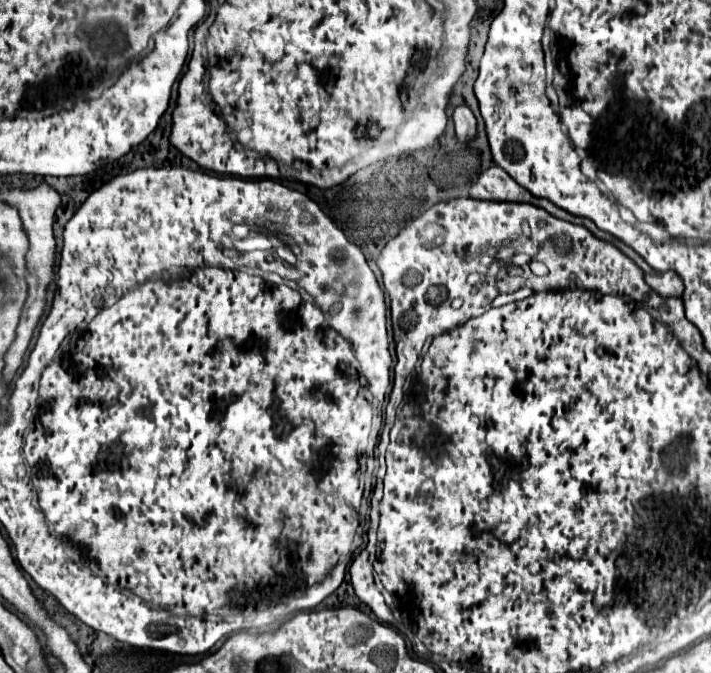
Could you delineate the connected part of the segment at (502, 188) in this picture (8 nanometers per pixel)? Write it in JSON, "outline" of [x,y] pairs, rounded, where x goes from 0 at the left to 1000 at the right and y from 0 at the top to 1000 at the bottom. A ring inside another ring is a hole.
{"outline":[[[700,245],[686,248],[678,254],[672,269],[661,278],[661,293],[664,296],[681,296],[681,299],[734,299],[734,302],[748,302],[754,308],[768,311],[776,319],[779,305],[771,299],[757,299],[748,287],[740,287],[709,251]]]}

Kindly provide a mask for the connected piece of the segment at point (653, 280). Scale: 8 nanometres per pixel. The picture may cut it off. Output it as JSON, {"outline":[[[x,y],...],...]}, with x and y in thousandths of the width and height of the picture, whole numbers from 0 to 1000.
{"outline":[[[835,346],[841,355],[850,355],[850,358],[858,358],[861,364],[866,364],[878,379],[883,379],[903,403],[906,403],[906,415],[909,421],[928,438],[934,441],[956,441],[959,432],[962,432],[962,423],[959,423],[959,415],[951,409],[951,406],[920,406],[920,400],[914,400],[914,394],[909,394],[909,388],[903,388],[903,382],[897,382],[897,376],[892,376],[883,364],[875,364],[875,358],[864,358],[864,352],[858,352],[855,346]]]}

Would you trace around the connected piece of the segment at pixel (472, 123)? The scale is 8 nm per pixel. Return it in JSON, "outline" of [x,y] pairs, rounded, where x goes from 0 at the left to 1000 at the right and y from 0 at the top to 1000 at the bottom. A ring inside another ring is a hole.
{"outline":[[[644,156],[636,168],[636,180],[641,189],[641,204],[647,210],[661,210],[669,201],[669,177],[658,156]]]}

